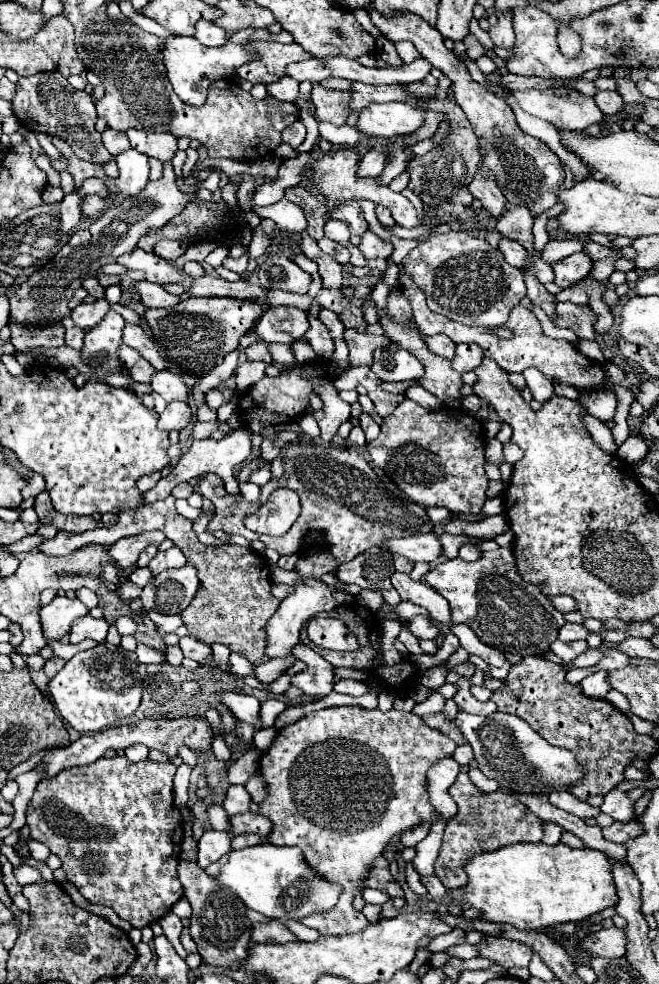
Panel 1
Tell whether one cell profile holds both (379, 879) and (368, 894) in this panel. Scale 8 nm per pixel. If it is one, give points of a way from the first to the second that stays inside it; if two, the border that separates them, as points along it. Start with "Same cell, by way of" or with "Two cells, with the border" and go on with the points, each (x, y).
Two cells, with the border (365, 887), (386, 892), (391, 898)

